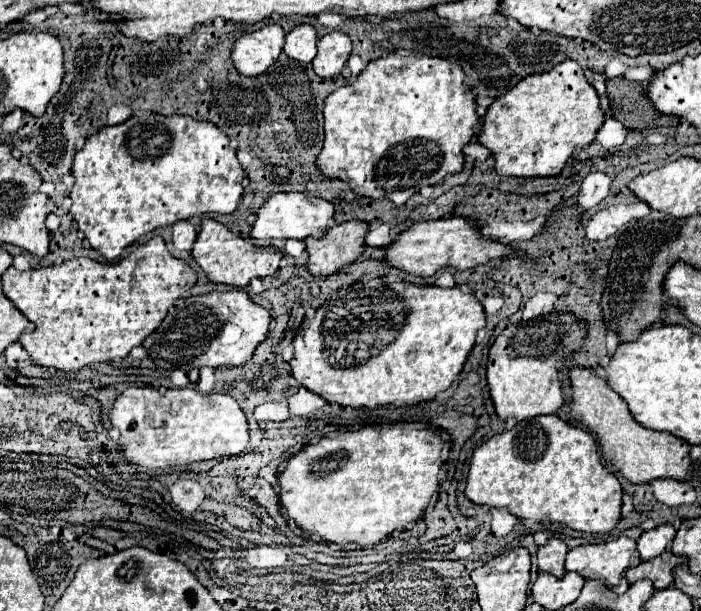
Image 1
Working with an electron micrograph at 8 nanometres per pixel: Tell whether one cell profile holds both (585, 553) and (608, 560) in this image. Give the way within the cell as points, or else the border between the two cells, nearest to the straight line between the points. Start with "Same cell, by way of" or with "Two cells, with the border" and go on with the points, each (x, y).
Same cell, by way of (596, 559)

